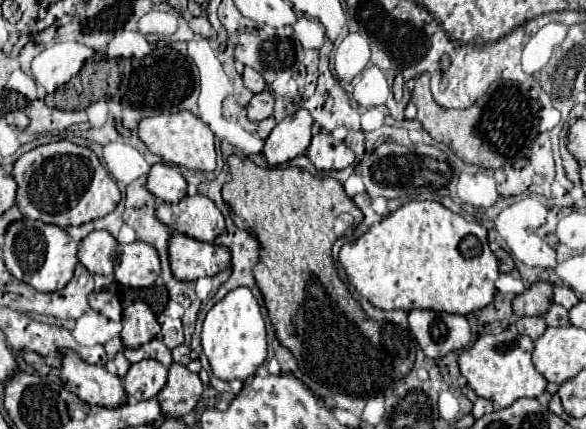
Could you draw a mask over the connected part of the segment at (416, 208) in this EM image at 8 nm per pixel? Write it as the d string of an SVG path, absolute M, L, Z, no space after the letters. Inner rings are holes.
M415 200L407 202L395 212L387 214L379 224L373 224L363 236L353 242L347 242L339 250L339 262L343 264L349 282L357 292L367 298L373 306L383 310L409 310L409 328L429 358L441 358L453 350L461 350L469 344L471 332L465 314L485 308L495 294L495 280L499 276L497 258L489 250L487 230L475 222L465 220L461 214L451 212L439 202ZM465 236L477 236L481 240L481 254L475 258L465 258L459 252L459 242Z

